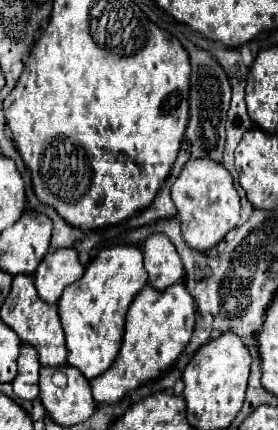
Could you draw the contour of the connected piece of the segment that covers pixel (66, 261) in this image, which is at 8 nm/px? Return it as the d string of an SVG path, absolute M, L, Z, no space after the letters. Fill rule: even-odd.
M64 247L50 251L42 263L38 265L34 273L34 285L38 289L38 295L46 303L56 303L70 283L80 279L84 273L84 267L78 259L76 249Z

